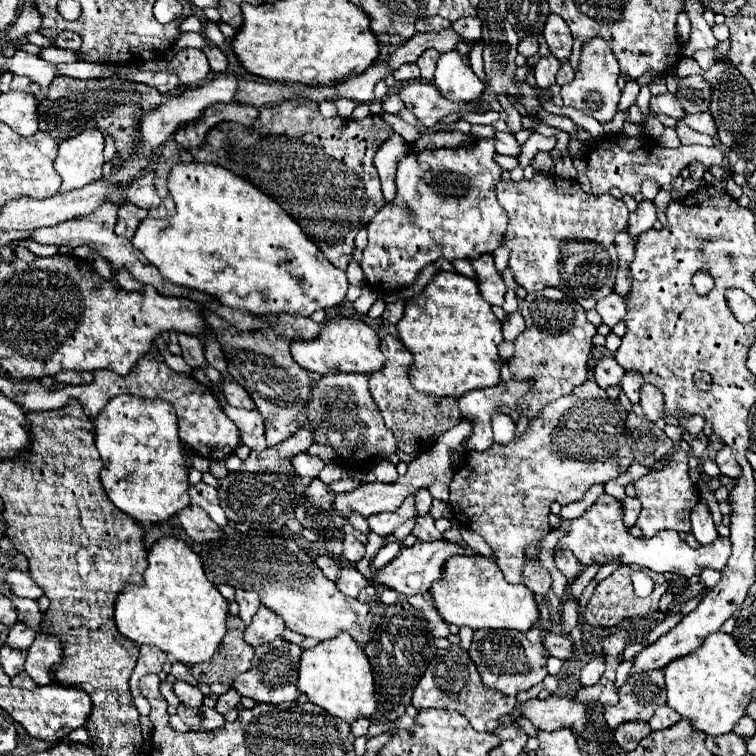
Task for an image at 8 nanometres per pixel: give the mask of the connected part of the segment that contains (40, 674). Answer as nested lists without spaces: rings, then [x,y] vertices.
[[[38,632],[34,642],[27,650],[27,662],[25,662],[25,672],[33,678],[35,684],[51,684],[49,668],[53,668],[61,662],[61,644],[57,642],[55,636]]]

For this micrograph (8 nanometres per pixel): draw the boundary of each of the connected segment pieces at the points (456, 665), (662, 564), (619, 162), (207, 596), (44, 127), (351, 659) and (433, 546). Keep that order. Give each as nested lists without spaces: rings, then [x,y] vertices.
[[[449,646],[447,650],[439,650],[437,656],[429,662],[429,668],[415,686],[411,704],[417,710],[427,710],[427,708],[455,710],[463,714],[475,730],[493,732],[499,726],[499,718],[503,714],[513,712],[517,700],[513,696],[505,696],[503,692],[493,692],[485,688],[485,684],[481,684],[481,676],[473,660],[469,660],[469,654],[459,646]]]
[[[603,494],[581,518],[561,520],[559,526],[567,528],[569,534],[559,540],[559,546],[571,548],[583,566],[609,564],[609,562],[617,560],[621,564],[637,564],[637,566],[649,568],[659,574],[673,570],[673,574],[681,574],[681,576],[689,576],[689,578],[697,576],[703,568],[721,570],[721,568],[725,568],[725,564],[729,560],[729,552],[733,548],[729,538],[719,536],[717,540],[713,540],[713,544],[693,550],[679,538],[679,534],[675,530],[673,532],[661,530],[661,532],[657,532],[657,536],[651,536],[651,538],[635,538],[627,532],[627,526],[623,524],[621,516],[623,516],[621,502],[613,496]]]
[[[623,132],[619,134],[609,134],[607,138],[593,140],[591,146],[587,148],[587,178],[591,182],[591,192],[593,194],[605,194],[611,188],[619,188],[623,194],[637,194],[641,190],[643,180],[655,180],[659,188],[671,188],[673,180],[681,174],[689,162],[699,160],[707,168],[711,164],[721,164],[725,152],[719,146],[705,148],[705,146],[679,146],[679,148],[665,148],[653,144],[647,138],[631,138]]]
[[[161,538],[157,540],[147,556],[147,570],[143,574],[143,586],[125,586],[115,600],[115,626],[117,630],[137,644],[151,644],[167,652],[171,658],[193,666],[199,662],[211,660],[213,652],[225,636],[225,618],[227,618],[227,600],[219,590],[209,584],[201,558],[179,538]]]
[[[53,80],[49,92],[37,104],[39,130],[49,132],[57,142],[77,136],[83,130],[99,128],[103,134],[115,138],[117,156],[127,158],[135,150],[135,130],[139,118],[157,108],[165,96],[155,88],[145,84],[135,84],[127,80]]]
[[[339,632],[337,638],[319,642],[315,648],[301,652],[297,688],[307,694],[313,704],[347,722],[355,722],[357,716],[371,718],[377,710],[371,664],[363,648],[357,646],[357,642],[347,632]]]
[[[417,542],[411,548],[403,548],[401,554],[397,558],[393,558],[385,568],[381,568],[375,574],[375,582],[387,588],[393,588],[395,592],[403,594],[403,596],[413,596],[413,594],[425,594],[429,590],[429,586],[441,578],[441,570],[447,558],[457,556],[457,554],[465,554],[465,556],[473,556],[475,550],[471,548],[463,548],[451,542]]]

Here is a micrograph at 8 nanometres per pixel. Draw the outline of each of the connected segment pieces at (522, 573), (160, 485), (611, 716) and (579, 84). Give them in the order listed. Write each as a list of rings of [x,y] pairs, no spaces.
[[[585,382],[583,386],[577,386],[573,394],[547,404],[541,416],[529,424],[529,428],[519,440],[513,440],[505,446],[494,442],[484,452],[468,452],[463,467],[454,473],[449,486],[449,502],[453,506],[453,516],[461,526],[485,538],[485,542],[493,548],[495,560],[507,582],[525,584],[537,596],[545,596],[549,592],[549,570],[543,564],[525,564],[525,548],[539,542],[549,532],[547,518],[551,502],[566,502],[566,505],[577,502],[591,486],[605,484],[631,466],[633,452],[627,446],[625,418],[627,410],[615,398],[609,398],[607,392],[595,382]]]
[[[121,394],[95,420],[95,444],[105,472],[99,480],[109,500],[139,522],[163,522],[189,506],[185,452],[177,436],[177,418],[167,400],[141,400]]]
[[[651,670],[651,672],[643,672],[643,674],[633,674],[625,682],[625,686],[619,688],[619,702],[603,706],[603,714],[605,714],[605,720],[607,720],[609,728],[617,728],[623,722],[635,722],[635,720],[649,722],[653,712],[659,706],[663,706],[665,700],[667,700],[667,696],[665,696],[665,684],[663,684],[663,670]]]
[[[593,38],[589,42],[585,42],[583,48],[581,48],[575,78],[569,84],[561,86],[563,104],[567,104],[575,110],[581,110],[587,116],[593,116],[595,120],[605,124],[605,122],[613,120],[613,116],[617,114],[617,104],[619,104],[619,98],[621,98],[617,80],[619,80],[619,64],[617,64],[617,58],[613,56],[607,40]]]

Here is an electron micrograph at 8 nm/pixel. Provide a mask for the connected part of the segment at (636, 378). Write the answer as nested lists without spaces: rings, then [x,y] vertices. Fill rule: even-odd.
[[[627,370],[623,380],[621,380],[621,388],[627,394],[627,398],[631,400],[631,404],[639,404],[639,388],[643,384],[643,376],[637,370]]]

